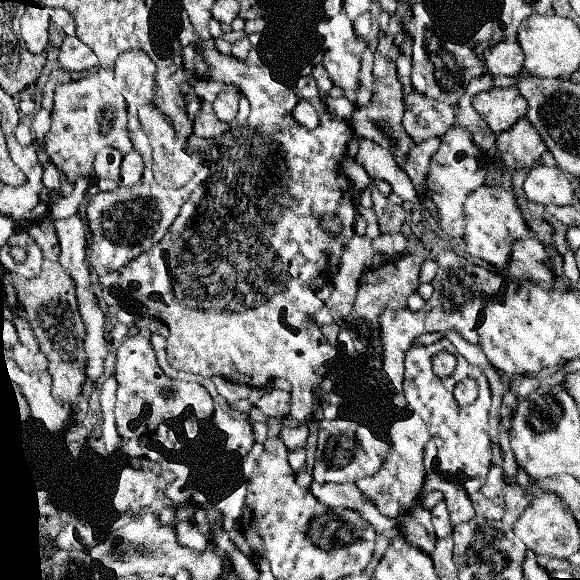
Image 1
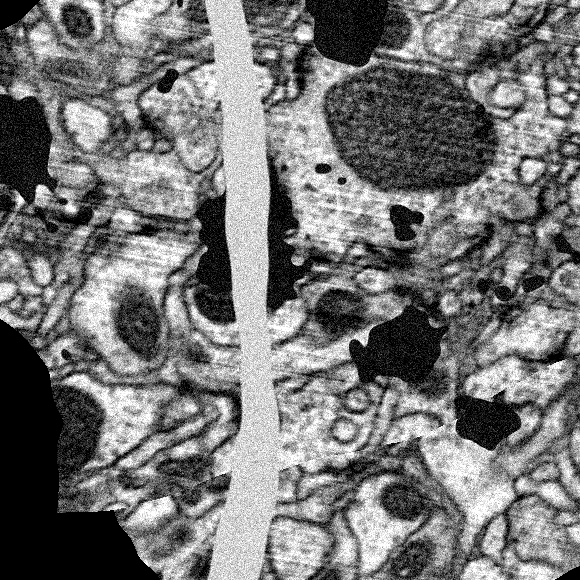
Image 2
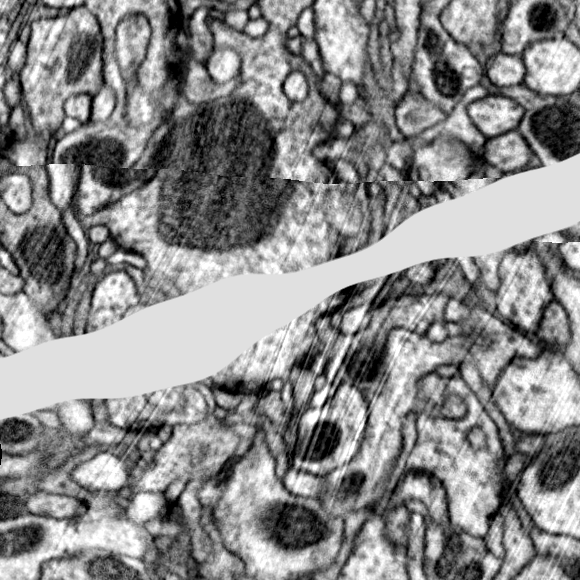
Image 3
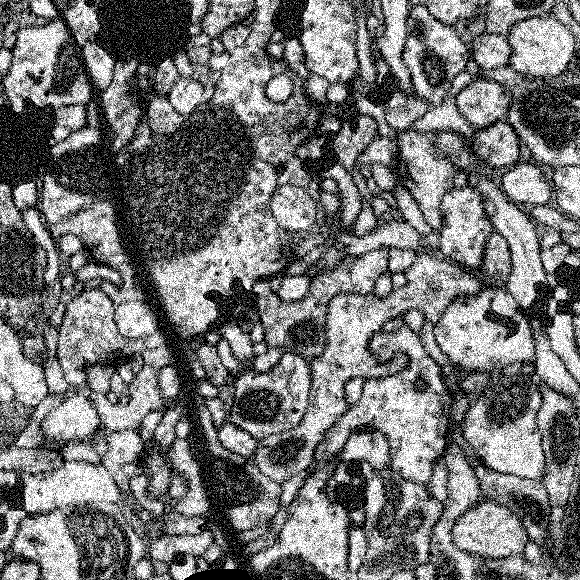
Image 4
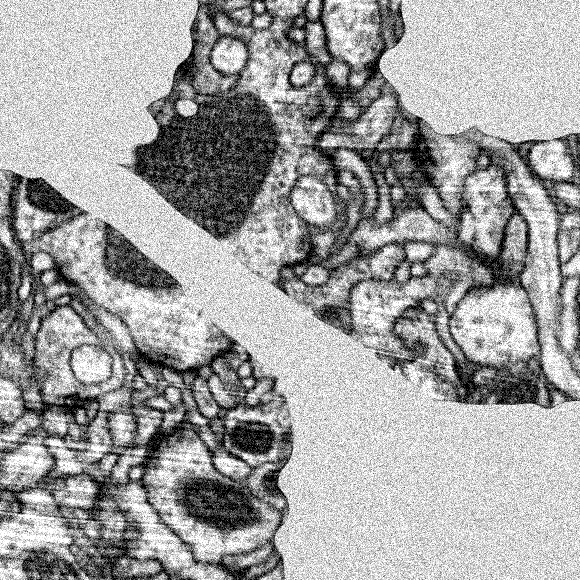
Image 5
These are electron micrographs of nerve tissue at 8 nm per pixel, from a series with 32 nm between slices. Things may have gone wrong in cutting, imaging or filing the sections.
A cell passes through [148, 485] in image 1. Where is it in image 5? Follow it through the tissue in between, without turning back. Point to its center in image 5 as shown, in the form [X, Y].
[30, 463]

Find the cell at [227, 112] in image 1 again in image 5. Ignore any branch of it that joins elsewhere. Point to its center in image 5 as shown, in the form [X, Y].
[230, 55]

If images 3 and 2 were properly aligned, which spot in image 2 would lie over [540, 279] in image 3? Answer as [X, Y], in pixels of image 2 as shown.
[553, 387]

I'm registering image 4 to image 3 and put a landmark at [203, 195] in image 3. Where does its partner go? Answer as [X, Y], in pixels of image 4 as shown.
[147, 201]

